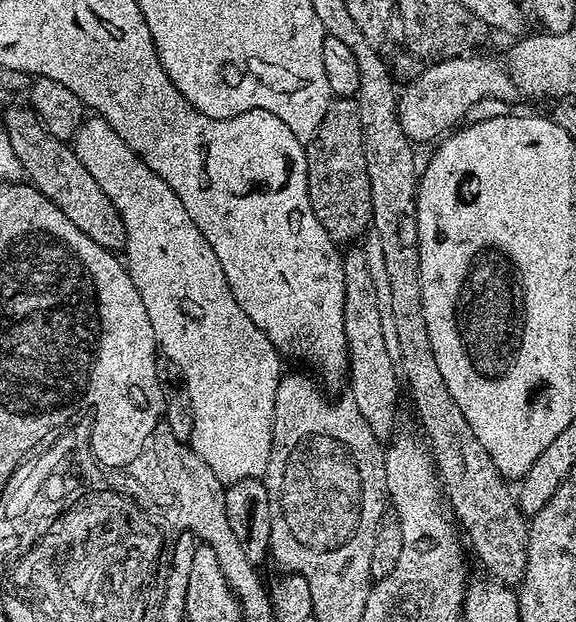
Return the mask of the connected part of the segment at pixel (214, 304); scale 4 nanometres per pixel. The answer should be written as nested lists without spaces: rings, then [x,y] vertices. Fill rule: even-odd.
[[[100,117],[86,118],[72,140],[71,146],[74,153],[79,157],[79,161],[83,161],[87,173],[91,173],[91,177],[95,177],[95,181],[99,181],[99,189],[103,189],[103,193],[107,193],[107,197],[111,197],[111,205],[115,205],[115,209],[119,209],[119,217],[123,217],[123,225],[125,226],[123,263],[133,282],[133,290],[139,293],[141,307],[147,309],[147,317],[151,317],[151,329],[155,329],[160,354],[164,358],[166,355],[181,370],[181,375],[185,378],[183,390],[189,396],[191,413],[193,414],[191,437],[187,440],[189,447],[211,467],[212,472],[215,473],[216,477],[219,477],[219,481],[223,484],[228,485],[244,479],[261,479],[267,469],[267,461],[271,457],[275,389],[283,374],[283,368],[281,368],[282,356],[271,345],[271,341],[267,341],[265,334],[251,321],[251,317],[247,317],[247,313],[243,313],[243,309],[239,309],[239,305],[227,285],[227,277],[223,277],[223,265],[219,265],[219,257],[215,257],[215,249],[211,249],[211,245],[207,245],[203,233],[199,233],[199,229],[191,221],[191,217],[187,217],[187,209],[183,209],[183,201],[179,201],[175,197],[173,190],[158,175],[151,173],[151,169],[147,169],[145,162],[125,144],[123,137],[119,137],[119,133],[115,133],[115,129],[111,129],[111,125],[107,125],[105,119]]]

